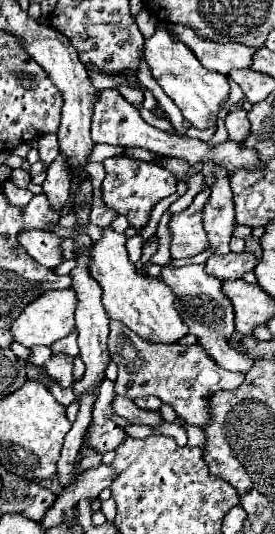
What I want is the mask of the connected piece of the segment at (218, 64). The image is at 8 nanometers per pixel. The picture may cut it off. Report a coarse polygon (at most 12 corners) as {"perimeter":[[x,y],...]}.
{"perimeter":[[170,27],[206,69],[228,75],[250,67],[256,49],[222,45],[194,35],[190,27]]}

